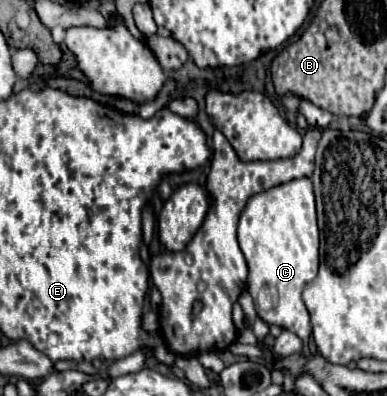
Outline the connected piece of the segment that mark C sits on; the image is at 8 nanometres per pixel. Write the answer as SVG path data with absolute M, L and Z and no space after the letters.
M296 178L260 194L254 194L238 222L238 244L248 264L248 292L254 298L258 318L262 318L266 324L276 324L284 330L290 330L302 342L306 342L312 334L312 326L300 294L306 282L314 280L318 274L318 226L310 178Z

